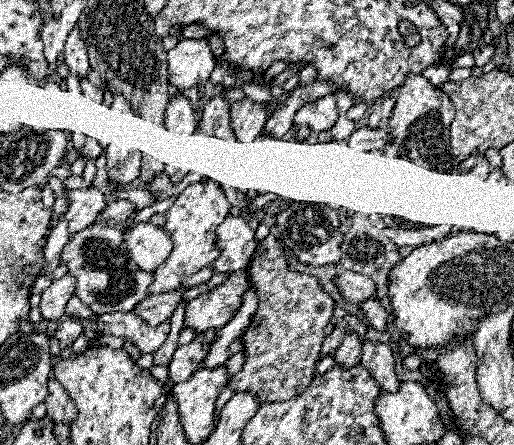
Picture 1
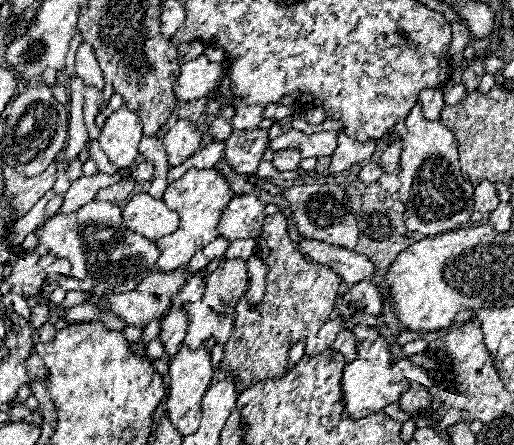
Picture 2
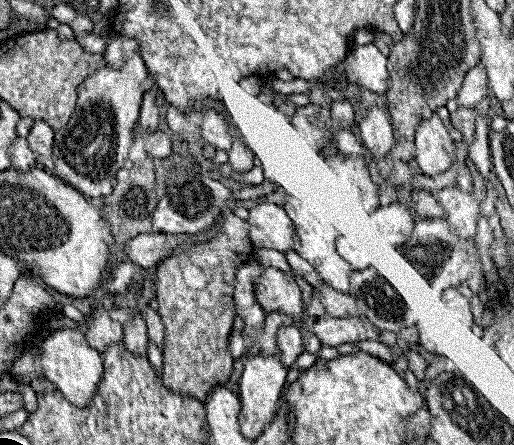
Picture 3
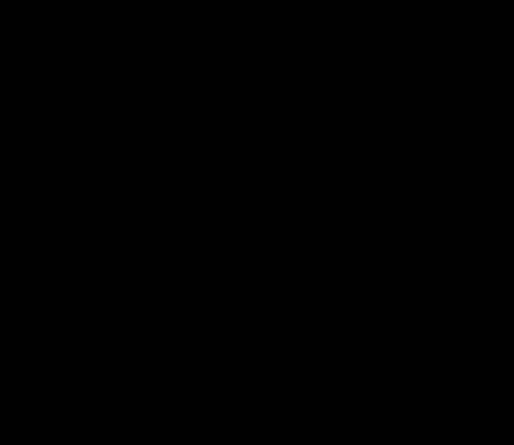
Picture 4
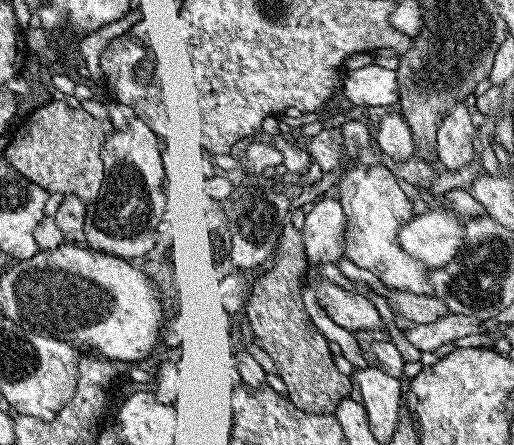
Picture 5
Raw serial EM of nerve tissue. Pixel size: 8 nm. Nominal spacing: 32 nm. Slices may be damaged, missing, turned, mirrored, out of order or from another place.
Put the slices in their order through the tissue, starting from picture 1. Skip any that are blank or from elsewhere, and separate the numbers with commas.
1, 5, 3, 2

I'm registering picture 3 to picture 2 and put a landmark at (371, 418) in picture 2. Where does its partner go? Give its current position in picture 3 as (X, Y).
(67, 402)

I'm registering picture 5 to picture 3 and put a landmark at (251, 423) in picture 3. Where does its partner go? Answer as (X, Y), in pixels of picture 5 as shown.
(382, 431)

